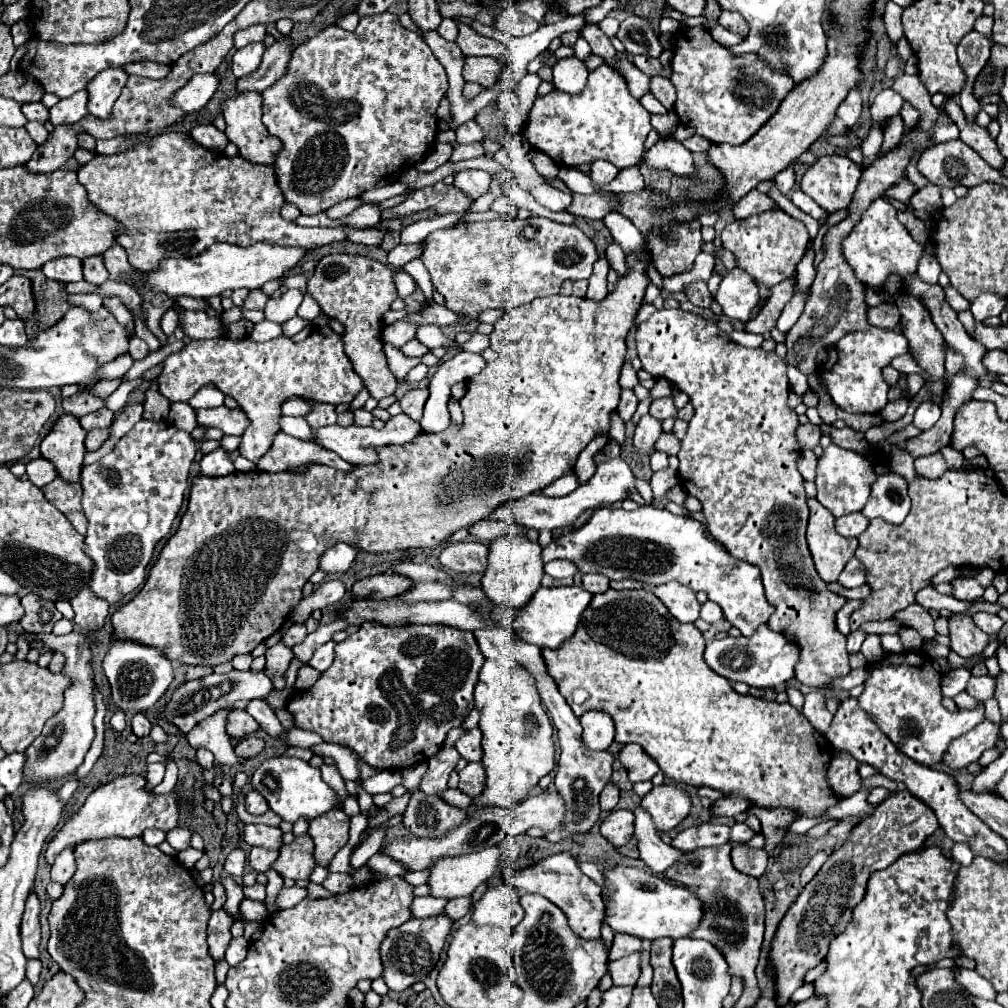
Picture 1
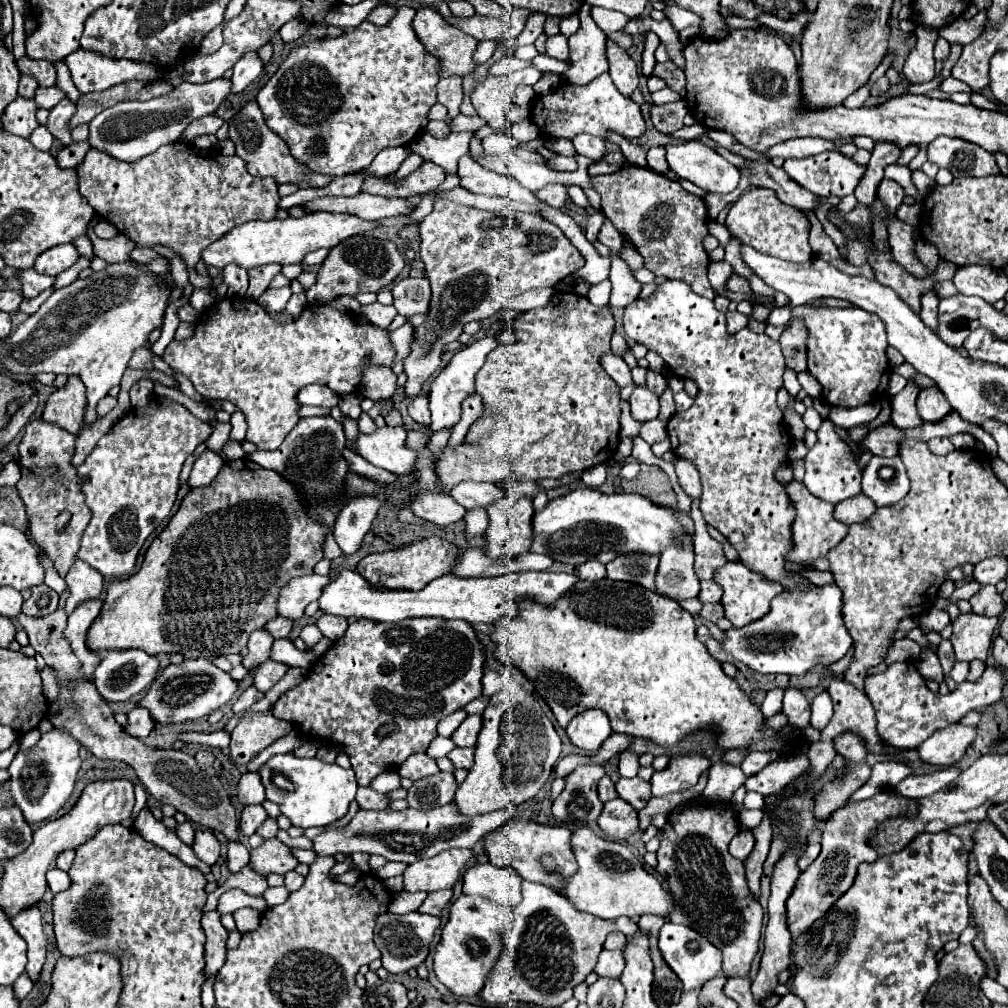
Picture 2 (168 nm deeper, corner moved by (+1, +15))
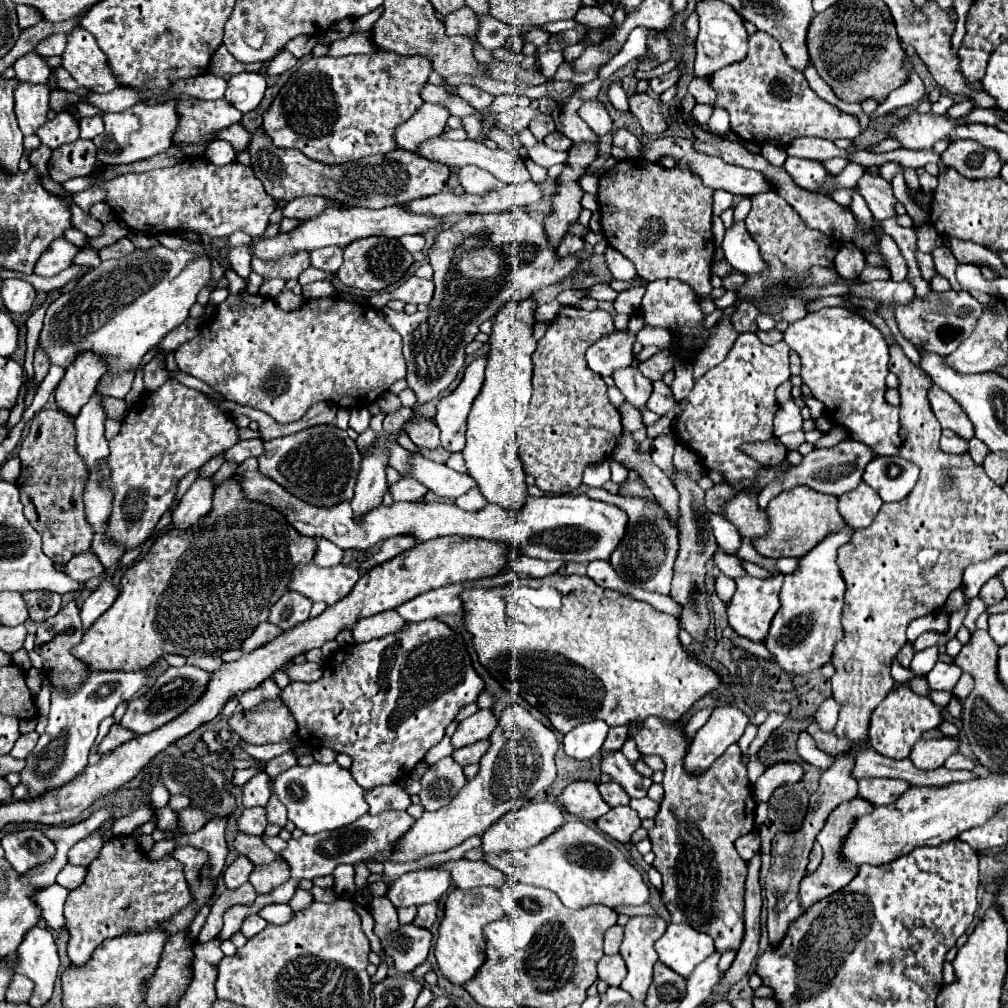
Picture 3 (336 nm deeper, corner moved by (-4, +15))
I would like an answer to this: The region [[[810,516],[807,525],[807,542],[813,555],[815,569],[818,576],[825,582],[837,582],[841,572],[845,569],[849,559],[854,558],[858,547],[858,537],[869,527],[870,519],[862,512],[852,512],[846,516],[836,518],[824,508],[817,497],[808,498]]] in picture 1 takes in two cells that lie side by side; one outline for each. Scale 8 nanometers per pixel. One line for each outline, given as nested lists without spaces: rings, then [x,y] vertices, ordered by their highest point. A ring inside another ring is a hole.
[[[817,497],[808,498],[810,516],[807,542],[818,576],[825,582],[837,582],[849,559],[854,558],[858,537],[843,537],[836,532],[836,519]]]
[[[852,512],[836,518],[836,532],[843,537],[859,537],[869,524],[870,519],[862,512]]]

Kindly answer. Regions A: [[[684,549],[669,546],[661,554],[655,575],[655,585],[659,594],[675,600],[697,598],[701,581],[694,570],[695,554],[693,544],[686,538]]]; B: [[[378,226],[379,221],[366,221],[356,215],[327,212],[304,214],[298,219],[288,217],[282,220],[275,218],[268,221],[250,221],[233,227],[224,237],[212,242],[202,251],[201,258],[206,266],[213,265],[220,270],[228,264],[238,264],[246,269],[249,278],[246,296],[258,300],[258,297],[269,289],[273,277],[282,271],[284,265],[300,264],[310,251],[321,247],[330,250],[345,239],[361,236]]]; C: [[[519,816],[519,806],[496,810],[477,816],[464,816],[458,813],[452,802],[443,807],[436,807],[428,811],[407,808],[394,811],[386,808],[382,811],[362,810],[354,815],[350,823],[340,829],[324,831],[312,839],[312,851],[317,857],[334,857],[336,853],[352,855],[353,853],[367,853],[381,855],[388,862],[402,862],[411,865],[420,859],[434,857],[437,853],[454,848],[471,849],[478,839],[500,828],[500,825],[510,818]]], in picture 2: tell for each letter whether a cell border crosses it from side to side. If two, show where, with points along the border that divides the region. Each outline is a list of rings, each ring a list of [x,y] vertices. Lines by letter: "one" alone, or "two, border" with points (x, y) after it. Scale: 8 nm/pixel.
A: one
B: two, border (283, 265), (280, 263), (269, 263), (247, 270)
C: one

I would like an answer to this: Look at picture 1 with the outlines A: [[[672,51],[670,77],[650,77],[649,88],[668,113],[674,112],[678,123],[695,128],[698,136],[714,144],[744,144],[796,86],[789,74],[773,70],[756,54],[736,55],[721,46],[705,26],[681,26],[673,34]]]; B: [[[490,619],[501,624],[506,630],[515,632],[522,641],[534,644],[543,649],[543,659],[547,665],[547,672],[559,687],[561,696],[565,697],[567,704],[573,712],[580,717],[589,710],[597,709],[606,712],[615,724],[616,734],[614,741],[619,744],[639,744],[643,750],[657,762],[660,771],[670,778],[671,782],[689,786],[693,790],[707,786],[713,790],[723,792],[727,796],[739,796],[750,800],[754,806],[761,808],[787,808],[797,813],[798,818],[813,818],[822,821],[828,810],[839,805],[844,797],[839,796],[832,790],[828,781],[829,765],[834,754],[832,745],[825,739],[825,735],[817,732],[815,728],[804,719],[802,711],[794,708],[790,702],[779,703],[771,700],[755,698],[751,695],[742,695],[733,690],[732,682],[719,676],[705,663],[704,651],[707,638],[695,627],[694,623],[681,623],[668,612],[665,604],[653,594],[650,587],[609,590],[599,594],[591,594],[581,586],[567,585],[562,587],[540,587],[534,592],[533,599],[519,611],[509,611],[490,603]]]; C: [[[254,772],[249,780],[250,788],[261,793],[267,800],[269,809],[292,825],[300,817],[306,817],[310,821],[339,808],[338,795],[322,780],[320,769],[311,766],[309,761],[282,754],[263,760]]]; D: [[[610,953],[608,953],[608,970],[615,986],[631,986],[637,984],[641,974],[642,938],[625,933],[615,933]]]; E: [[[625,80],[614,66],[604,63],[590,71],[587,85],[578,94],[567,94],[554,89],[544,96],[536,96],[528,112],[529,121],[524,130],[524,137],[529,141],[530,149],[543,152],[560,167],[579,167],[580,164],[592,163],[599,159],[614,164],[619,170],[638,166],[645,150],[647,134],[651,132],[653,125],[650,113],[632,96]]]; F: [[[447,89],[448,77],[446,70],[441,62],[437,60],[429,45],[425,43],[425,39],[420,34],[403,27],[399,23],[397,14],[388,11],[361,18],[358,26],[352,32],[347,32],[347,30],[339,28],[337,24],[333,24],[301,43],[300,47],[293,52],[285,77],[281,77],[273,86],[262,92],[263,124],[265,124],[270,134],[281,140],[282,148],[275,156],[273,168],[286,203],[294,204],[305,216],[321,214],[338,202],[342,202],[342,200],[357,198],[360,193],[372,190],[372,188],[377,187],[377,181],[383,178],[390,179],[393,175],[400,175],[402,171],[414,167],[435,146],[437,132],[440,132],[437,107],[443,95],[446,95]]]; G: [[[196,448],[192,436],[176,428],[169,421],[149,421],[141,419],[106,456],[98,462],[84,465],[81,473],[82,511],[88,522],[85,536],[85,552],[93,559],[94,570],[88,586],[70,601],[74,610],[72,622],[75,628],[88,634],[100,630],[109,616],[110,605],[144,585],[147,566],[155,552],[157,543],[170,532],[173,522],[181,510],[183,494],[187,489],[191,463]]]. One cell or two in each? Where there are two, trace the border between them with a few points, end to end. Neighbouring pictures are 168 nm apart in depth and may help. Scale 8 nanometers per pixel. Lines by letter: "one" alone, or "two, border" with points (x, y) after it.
A: two, border (670, 77), (671, 85), (675, 89), (673, 111)
B: two, border (593, 595), (582, 612), (573, 634), (558, 647), (543, 649)
C: one
D: two, border (639, 952), (635, 951), (632, 954), (610, 961)
E: one
F: one
G: two, border (88, 586), (94, 594), (105, 599), (110, 604)

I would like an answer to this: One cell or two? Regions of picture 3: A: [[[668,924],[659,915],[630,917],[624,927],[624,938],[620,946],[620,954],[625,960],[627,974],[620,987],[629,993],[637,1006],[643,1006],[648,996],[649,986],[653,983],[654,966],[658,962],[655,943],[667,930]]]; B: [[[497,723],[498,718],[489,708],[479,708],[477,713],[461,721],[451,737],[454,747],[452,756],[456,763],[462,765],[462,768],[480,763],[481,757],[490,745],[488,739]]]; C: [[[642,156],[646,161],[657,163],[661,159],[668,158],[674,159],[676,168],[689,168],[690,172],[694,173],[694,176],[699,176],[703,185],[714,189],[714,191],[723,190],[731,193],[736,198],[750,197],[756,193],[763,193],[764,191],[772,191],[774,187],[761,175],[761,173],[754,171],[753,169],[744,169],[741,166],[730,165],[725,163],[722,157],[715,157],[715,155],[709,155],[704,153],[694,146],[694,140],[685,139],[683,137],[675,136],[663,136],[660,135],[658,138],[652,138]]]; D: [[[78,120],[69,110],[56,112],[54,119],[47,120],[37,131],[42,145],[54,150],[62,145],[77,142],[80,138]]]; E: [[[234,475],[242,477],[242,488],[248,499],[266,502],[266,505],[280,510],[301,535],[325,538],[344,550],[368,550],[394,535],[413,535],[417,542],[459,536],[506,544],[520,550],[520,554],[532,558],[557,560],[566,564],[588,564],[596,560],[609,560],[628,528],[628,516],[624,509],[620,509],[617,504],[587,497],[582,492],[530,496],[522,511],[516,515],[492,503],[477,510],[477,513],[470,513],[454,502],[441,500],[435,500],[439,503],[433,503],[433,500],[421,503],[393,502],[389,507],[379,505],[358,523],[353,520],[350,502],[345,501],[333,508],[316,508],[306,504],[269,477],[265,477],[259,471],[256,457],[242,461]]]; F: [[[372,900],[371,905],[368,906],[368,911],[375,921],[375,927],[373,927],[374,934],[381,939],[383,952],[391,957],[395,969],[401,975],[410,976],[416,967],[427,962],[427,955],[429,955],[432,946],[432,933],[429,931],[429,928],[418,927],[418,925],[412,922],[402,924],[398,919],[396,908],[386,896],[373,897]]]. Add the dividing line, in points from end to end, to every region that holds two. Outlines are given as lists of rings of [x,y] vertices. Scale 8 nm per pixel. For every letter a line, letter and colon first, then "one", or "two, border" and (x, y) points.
A: one
B: two, border (487, 740), (477, 740), (454, 749)
C: one
D: one
E: one
F: one

